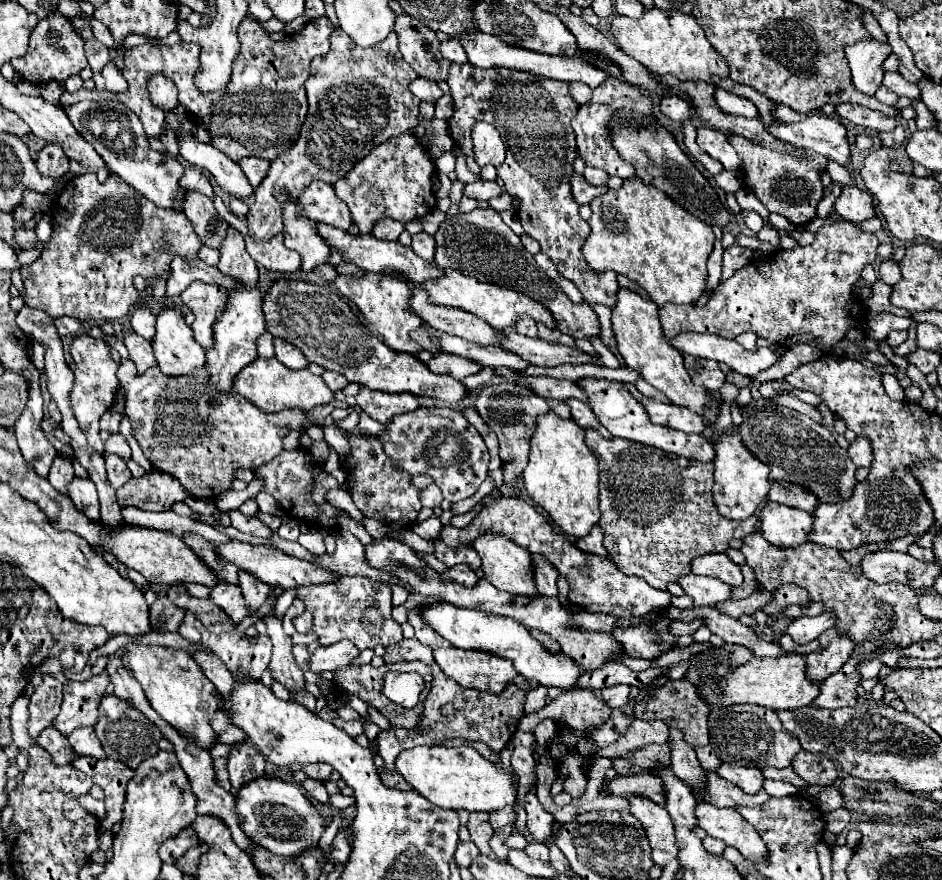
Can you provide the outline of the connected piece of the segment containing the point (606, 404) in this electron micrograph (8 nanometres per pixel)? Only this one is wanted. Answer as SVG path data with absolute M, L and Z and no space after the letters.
M580 378L580 380L576 380L576 384L588 396L588 406L592 408L594 416L600 420L602 426L606 426L612 432L612 436L634 440L634 442L640 442L646 446L654 446L664 452L684 456L684 458L696 460L696 462L714 460L714 456L716 456L714 446L708 444L708 440L702 434L686 434L686 432L676 432L672 428L652 424L648 420L648 414L644 412L644 408L640 408L640 404L636 404L636 400L632 400L632 394L628 392L624 382L612 382L612 380L600 380L600 378Z

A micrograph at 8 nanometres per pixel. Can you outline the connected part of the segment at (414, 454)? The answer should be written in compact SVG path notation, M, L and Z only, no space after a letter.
M418 408L416 412L408 412L408 416L396 416L396 420L386 426L386 432L380 434L380 440L384 444L384 452L388 452L400 468L412 476L430 474L434 484L450 502L470 498L488 472L488 448L478 430L456 408Z

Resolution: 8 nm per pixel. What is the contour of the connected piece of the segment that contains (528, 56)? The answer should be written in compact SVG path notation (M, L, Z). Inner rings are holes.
M468 32L464 36L458 36L458 42L464 46L464 50L468 52L468 60L478 66L478 68L512 68L512 70L524 70L536 76L544 76L544 78L554 78L554 80L564 80L564 82L584 82L590 88L598 88L600 84L604 84L606 80L610 80L610 74L596 68L594 64L586 62L580 56L568 58L568 56L550 56L550 54L540 54L534 50L526 50L526 48L518 48L518 46L510 46L506 42L502 42L498 36L494 34L484 34L484 32Z

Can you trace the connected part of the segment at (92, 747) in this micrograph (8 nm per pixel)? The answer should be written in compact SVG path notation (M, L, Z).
M78 728L76 732L72 732L72 736L68 736L68 740L70 740L74 752L80 756L92 756L98 760L106 758L100 740L94 734L94 728Z

